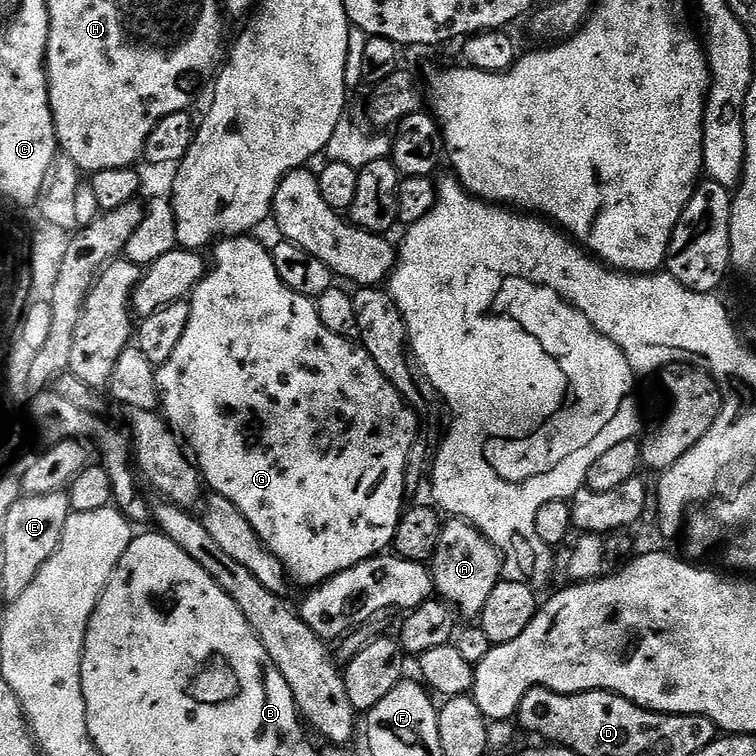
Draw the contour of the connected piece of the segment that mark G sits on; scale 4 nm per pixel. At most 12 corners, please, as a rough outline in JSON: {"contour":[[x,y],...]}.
{"contour":[[248,234],[157,371],[295,583],[392,548],[417,409]]}

